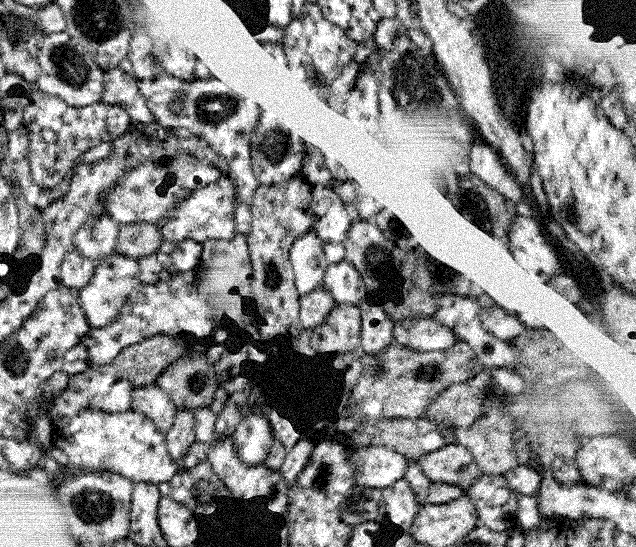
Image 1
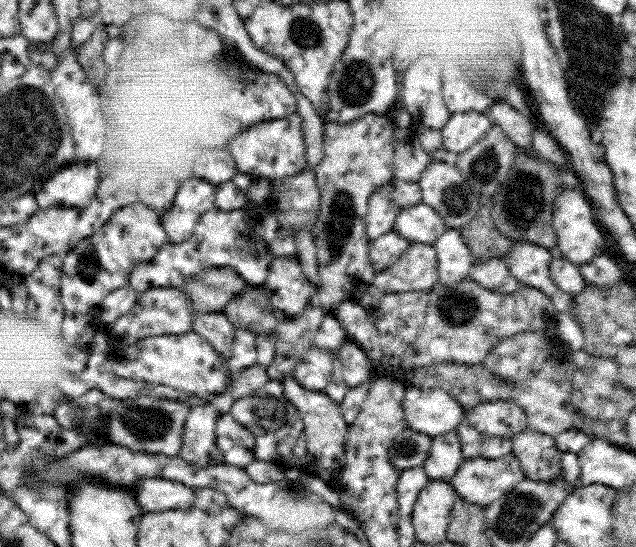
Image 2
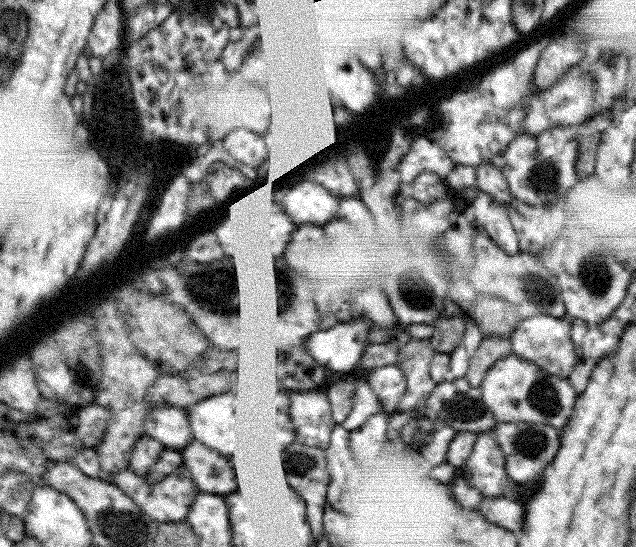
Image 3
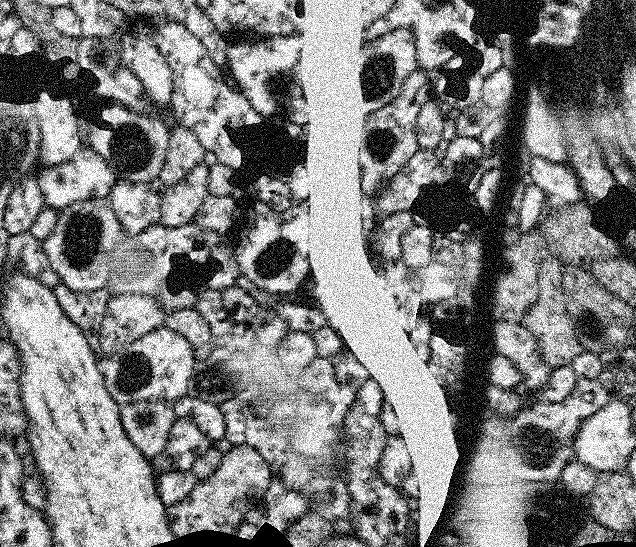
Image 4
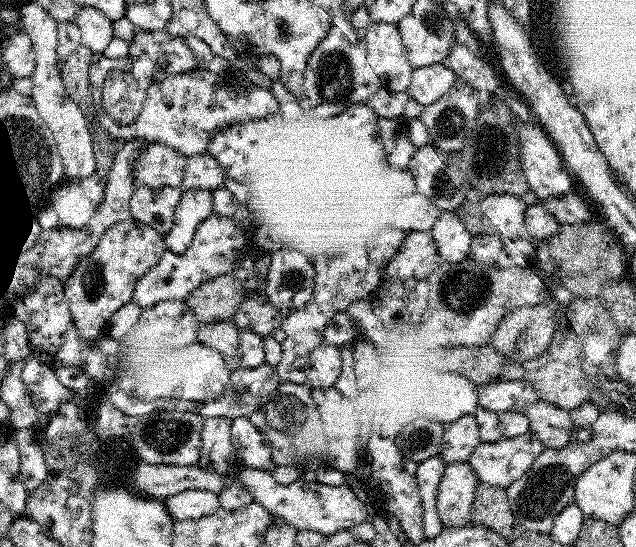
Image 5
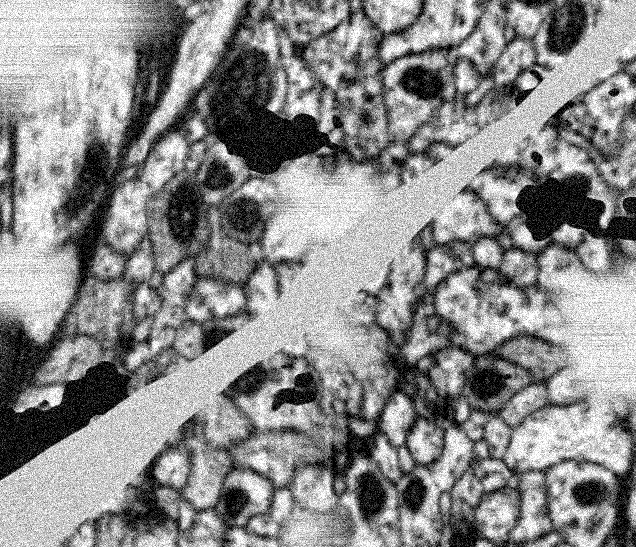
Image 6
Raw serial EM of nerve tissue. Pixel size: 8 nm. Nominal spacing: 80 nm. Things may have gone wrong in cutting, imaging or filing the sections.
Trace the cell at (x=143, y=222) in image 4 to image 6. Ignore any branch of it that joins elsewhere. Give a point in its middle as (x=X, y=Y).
(x=594, y=253)

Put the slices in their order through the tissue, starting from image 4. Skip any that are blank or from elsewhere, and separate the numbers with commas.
4, 3, 5, 2, 1, 6

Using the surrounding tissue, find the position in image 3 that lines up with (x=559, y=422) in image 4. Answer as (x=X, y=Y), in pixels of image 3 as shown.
(x=103, y=507)

